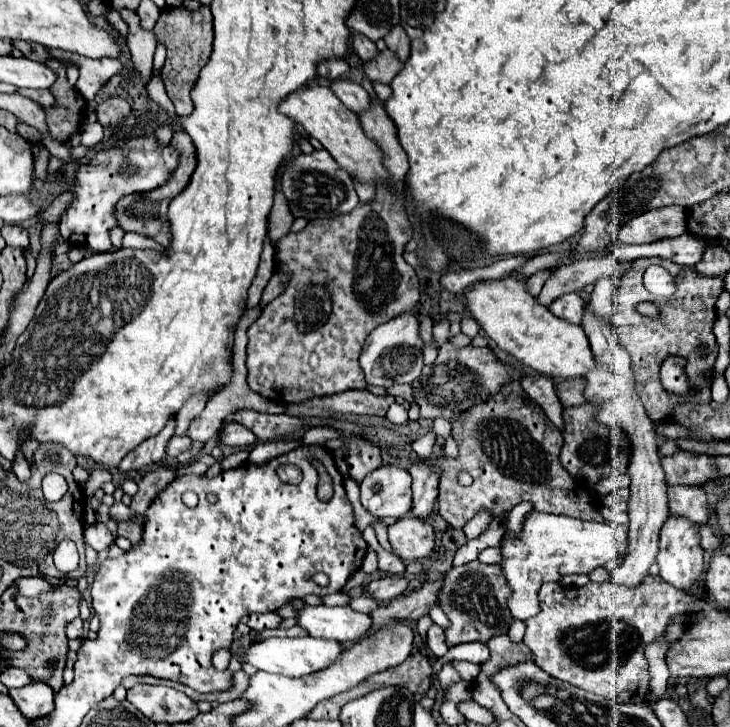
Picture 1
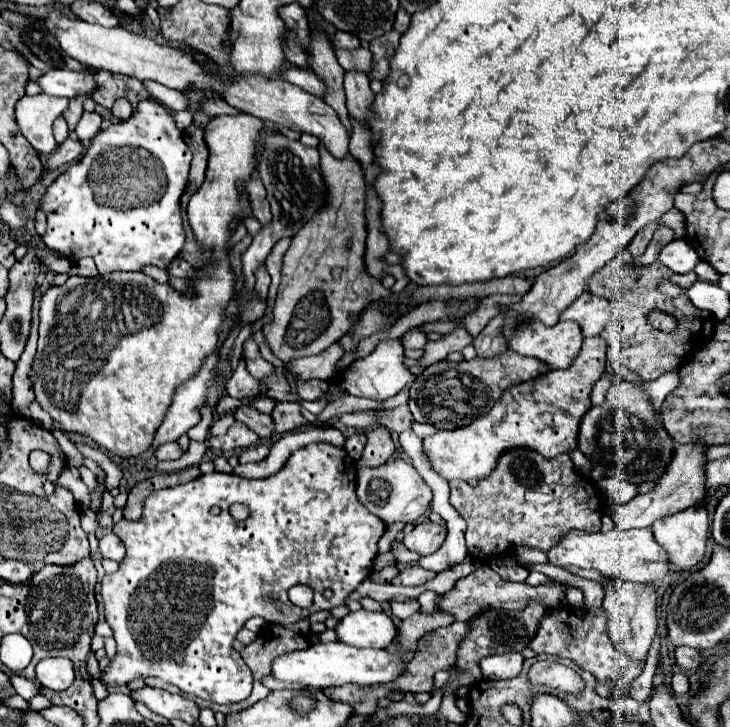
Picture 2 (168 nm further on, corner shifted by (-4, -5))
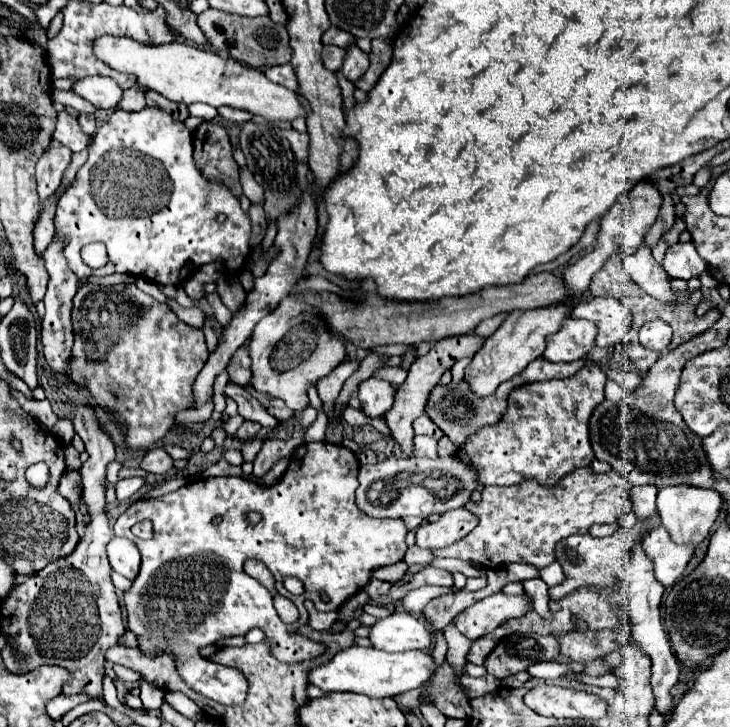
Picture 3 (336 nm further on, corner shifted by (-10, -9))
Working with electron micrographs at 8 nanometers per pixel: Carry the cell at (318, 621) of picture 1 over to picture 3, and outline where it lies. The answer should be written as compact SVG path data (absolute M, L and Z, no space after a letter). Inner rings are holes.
M393 612L371 626L371 644L385 652L421 650L431 646L431 632L423 620L407 612Z

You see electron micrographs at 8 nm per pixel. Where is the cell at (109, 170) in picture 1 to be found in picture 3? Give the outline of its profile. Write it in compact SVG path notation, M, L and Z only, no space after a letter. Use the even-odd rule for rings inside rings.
M143 108L139 112L123 112L123 110L113 110L109 120L97 130L97 134L93 136L91 144L89 144L89 158L87 162L79 168L77 172L77 178L75 182L71 184L71 188L59 198L57 202L57 210L55 210L54 218L55 235L61 240L65 240L65 248L63 248L63 254L67 258L67 264L71 266L71 270L79 276L79 278L87 278L87 276L109 276L109 274L115 274L115 272L129 272L133 276L143 276L155 284L181 284L185 282L185 278L197 268L197 266L203 266L203 264L209 264L209 262L221 262L225 266L225 270L229 272L237 272L243 268L245 264L245 258L249 256L249 232L251 232L251 224L249 224L249 216L243 214L241 206L239 206L239 200L221 184L217 182L209 182L197 168L195 168L195 160L193 160L193 142L191 142L191 134L189 130L185 128L183 122L179 120L173 120L171 114L159 110L159 108ZM223 212L227 216L227 220L223 224L217 224L215 222L215 216ZM93 242L103 242L107 246L107 254L109 254L109 262L107 266L99 268L99 270L93 270L89 268L83 258L81 258L81 248L87 246L87 244L93 244Z

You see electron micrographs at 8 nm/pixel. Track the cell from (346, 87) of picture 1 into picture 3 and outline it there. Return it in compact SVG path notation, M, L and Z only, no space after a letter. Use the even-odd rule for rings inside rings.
M283 64L283 66L271 66L265 70L265 76L271 78L271 82L281 84L289 90L299 90L299 82L295 78L295 70L291 68L291 64Z

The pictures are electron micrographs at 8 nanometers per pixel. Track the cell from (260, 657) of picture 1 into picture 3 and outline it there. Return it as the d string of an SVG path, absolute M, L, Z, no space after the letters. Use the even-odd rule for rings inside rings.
M351 646L341 652L337 652L327 664L315 666L307 672L307 678L311 684L315 684L323 692L341 690L341 692L359 692L367 694L371 698L387 698L397 696L407 690L423 686L423 682L433 672L433 660L429 652L421 650L409 650L399 654L389 654L377 648L363 648L363 646Z

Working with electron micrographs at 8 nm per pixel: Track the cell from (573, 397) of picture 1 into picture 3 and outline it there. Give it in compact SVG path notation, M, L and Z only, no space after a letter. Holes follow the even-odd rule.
M609 380L607 386L605 386L605 398L611 400L611 402L619 402L623 398L623 388L617 382Z

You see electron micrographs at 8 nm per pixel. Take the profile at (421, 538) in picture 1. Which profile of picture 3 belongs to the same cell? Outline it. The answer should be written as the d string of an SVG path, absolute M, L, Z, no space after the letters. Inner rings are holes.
M457 508L457 510L445 512L437 522L421 524L415 534L417 536L415 544L425 550L439 550L455 544L475 526L477 526L477 516L463 508Z

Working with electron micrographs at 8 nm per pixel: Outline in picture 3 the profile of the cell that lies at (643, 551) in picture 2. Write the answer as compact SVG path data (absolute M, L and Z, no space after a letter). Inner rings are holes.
M663 526L647 532L641 540L641 546L643 546L643 552L653 562L655 578L663 586L671 586L683 574L689 558L693 556L691 546L673 544Z

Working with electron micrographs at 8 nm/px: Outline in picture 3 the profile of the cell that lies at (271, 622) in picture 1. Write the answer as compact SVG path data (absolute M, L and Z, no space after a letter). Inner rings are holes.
M306 600L304 606L309 612L309 626L313 630L329 630L331 624L337 620L337 612L317 612L311 600Z

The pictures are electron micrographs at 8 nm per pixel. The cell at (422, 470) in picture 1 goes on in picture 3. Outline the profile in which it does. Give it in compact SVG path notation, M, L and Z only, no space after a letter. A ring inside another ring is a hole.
M589 360L583 370L565 380L545 380L525 384L509 394L509 408L495 426L477 430L459 448L461 462L471 466L481 486L499 484L511 486L527 478L555 484L575 468L589 466L593 456L589 444L589 418L605 400L603 388L607 382L605 366Z

